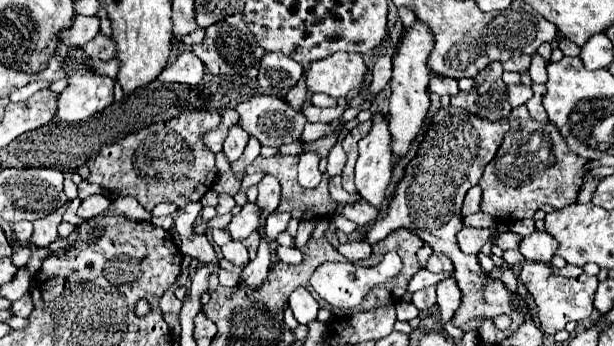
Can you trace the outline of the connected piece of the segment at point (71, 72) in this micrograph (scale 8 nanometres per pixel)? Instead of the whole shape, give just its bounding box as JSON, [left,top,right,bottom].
[57,47,113,123]

